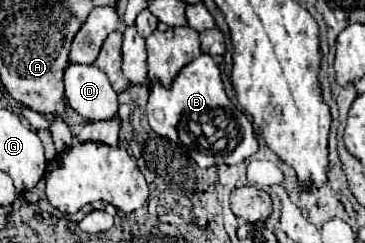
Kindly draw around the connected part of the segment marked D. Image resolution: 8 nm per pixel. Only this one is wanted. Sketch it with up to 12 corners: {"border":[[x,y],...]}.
{"border":[[70,64],[66,98],[86,122],[112,120],[118,94],[96,66]]}

